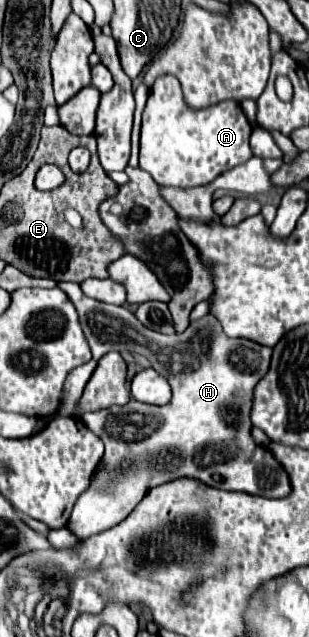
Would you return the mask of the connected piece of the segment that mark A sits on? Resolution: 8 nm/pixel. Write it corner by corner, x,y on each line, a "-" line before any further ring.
173,75
155,79
141,127
139,167
165,187
199,187
209,185
221,173
249,161
253,157
249,137
251,123
247,121
239,101
221,101
213,107
193,111
185,105
181,84

